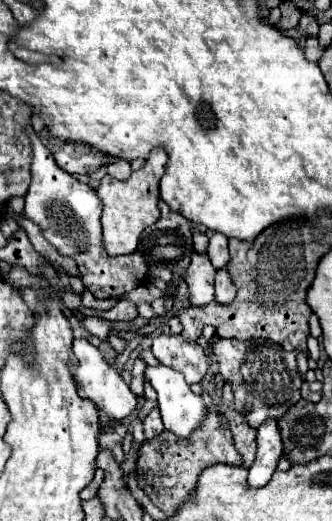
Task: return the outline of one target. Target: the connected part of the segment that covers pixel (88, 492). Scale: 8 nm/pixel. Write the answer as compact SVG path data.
M96 469L96 471L94 471L94 479L92 479L90 485L84 487L82 493L80 493L80 497L82 497L84 501L86 501L86 499L92 499L92 497L98 493L98 487L100 487L100 483L102 483L102 477L104 477L102 469Z

